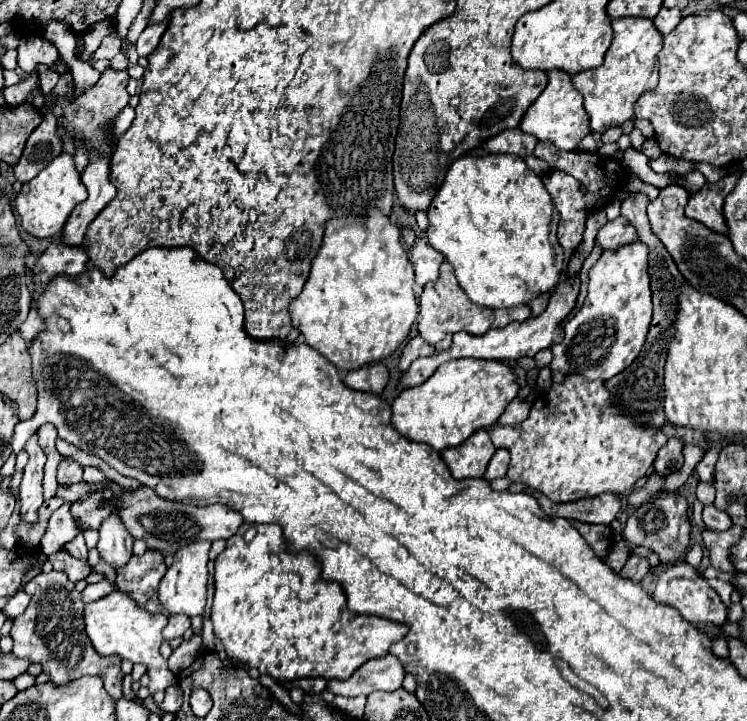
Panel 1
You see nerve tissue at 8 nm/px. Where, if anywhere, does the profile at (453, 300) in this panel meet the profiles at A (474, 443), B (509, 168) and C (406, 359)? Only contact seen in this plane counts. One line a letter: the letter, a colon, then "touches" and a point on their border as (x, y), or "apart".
A: apart
B: touches (482, 305)
C: touches (426, 341)

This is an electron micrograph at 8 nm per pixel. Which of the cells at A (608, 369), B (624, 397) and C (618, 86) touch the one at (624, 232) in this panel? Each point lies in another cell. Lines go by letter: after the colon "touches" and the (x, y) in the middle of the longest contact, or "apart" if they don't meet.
A: touches (620, 247)
B: touches (631, 225)
C: apart

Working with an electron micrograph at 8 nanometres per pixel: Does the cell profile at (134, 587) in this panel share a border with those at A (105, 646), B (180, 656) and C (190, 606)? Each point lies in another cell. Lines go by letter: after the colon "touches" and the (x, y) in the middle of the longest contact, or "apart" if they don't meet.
A: touches (136, 602)
B: apart
C: touches (157, 590)

